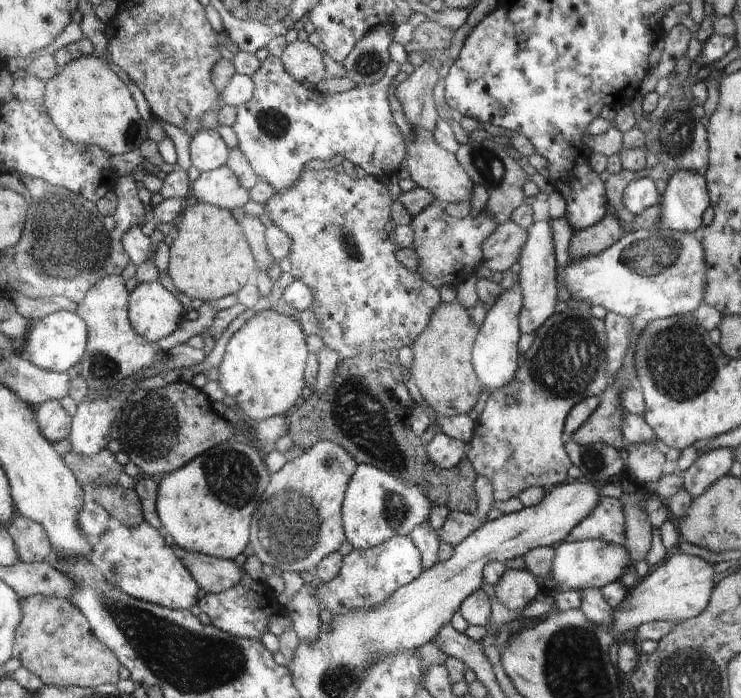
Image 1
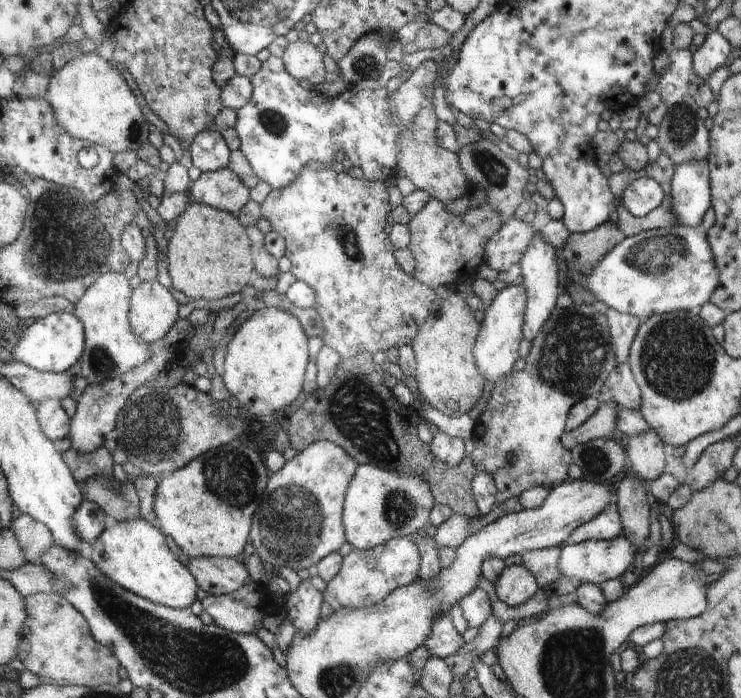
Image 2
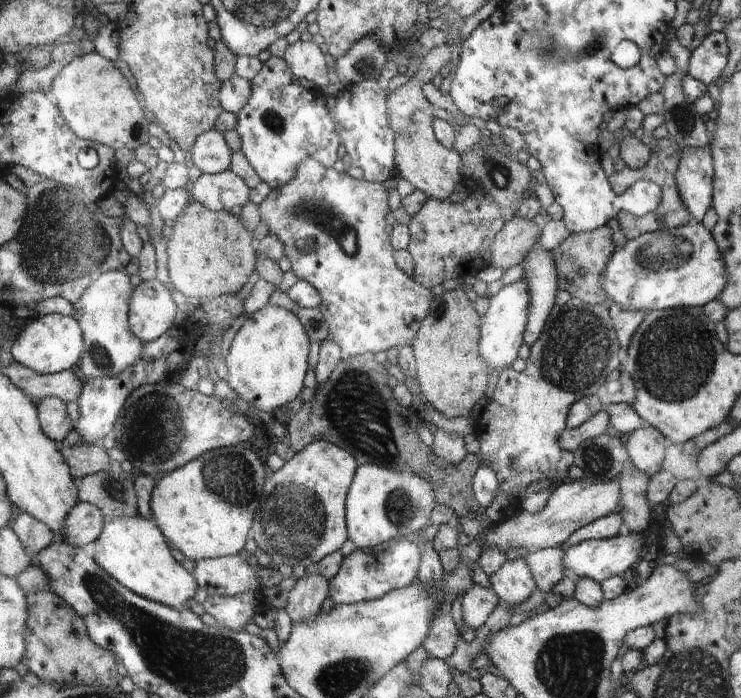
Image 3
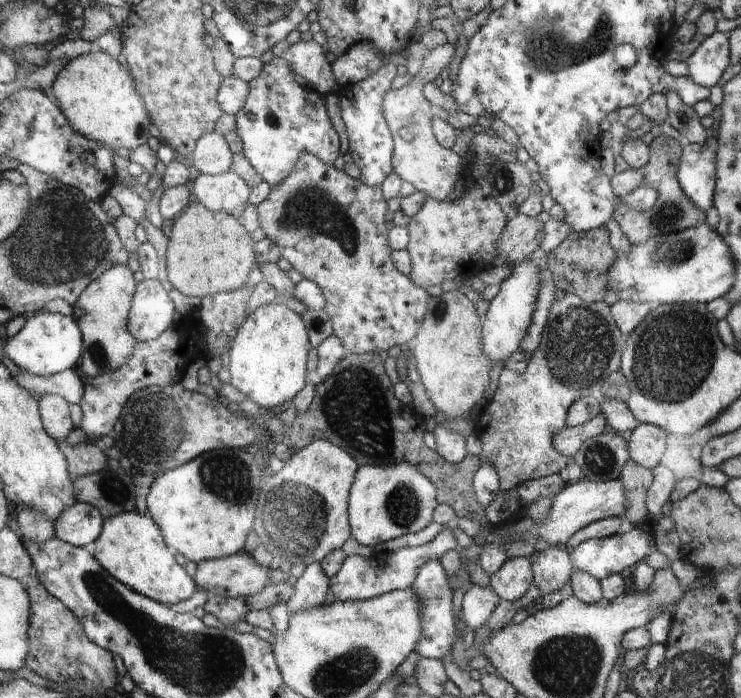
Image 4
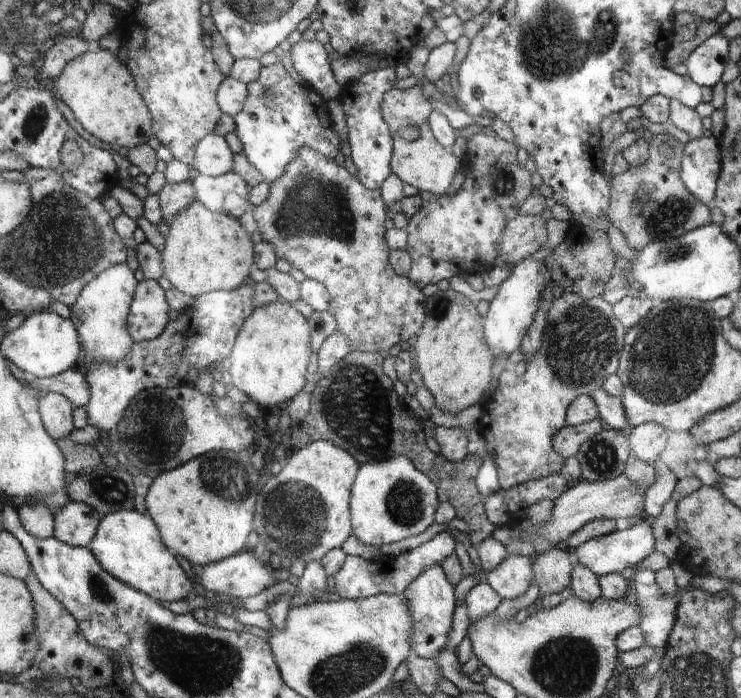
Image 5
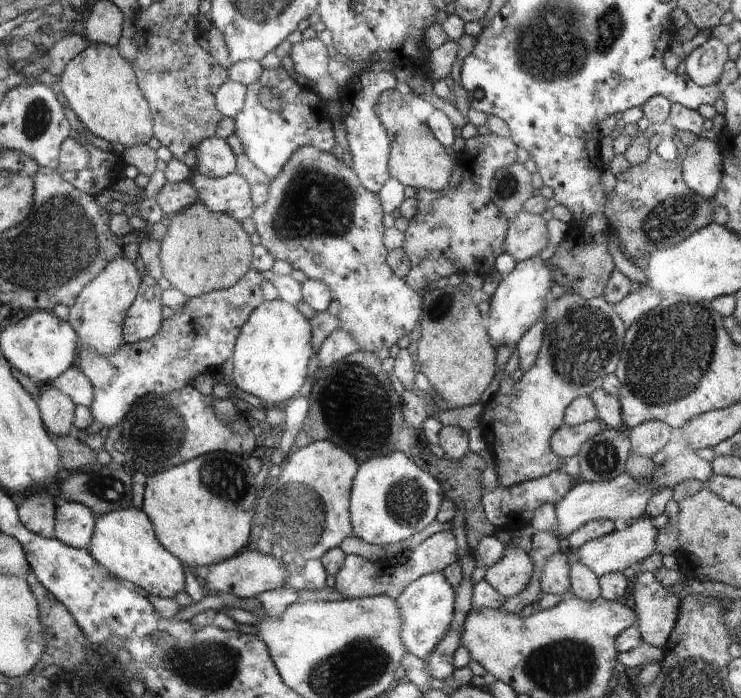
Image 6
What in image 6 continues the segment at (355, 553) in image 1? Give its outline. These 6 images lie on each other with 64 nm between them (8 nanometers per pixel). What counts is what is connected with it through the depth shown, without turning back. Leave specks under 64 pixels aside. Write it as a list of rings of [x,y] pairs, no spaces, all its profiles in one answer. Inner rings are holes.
[[[438,532],[419,544],[406,554],[388,562],[371,562],[356,554],[345,555],[342,568],[335,574],[335,588],[344,599],[360,599],[364,597],[386,595],[396,599],[403,594],[404,588],[413,580],[424,574],[446,570],[456,560],[456,540],[452,532]]]

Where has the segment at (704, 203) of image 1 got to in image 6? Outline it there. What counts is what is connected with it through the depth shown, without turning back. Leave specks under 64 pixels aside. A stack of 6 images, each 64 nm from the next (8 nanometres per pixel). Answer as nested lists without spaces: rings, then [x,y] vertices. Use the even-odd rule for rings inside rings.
[[[700,137],[687,147],[683,158],[683,179],[702,198],[710,200],[718,192],[720,168],[722,156],[716,141]]]

